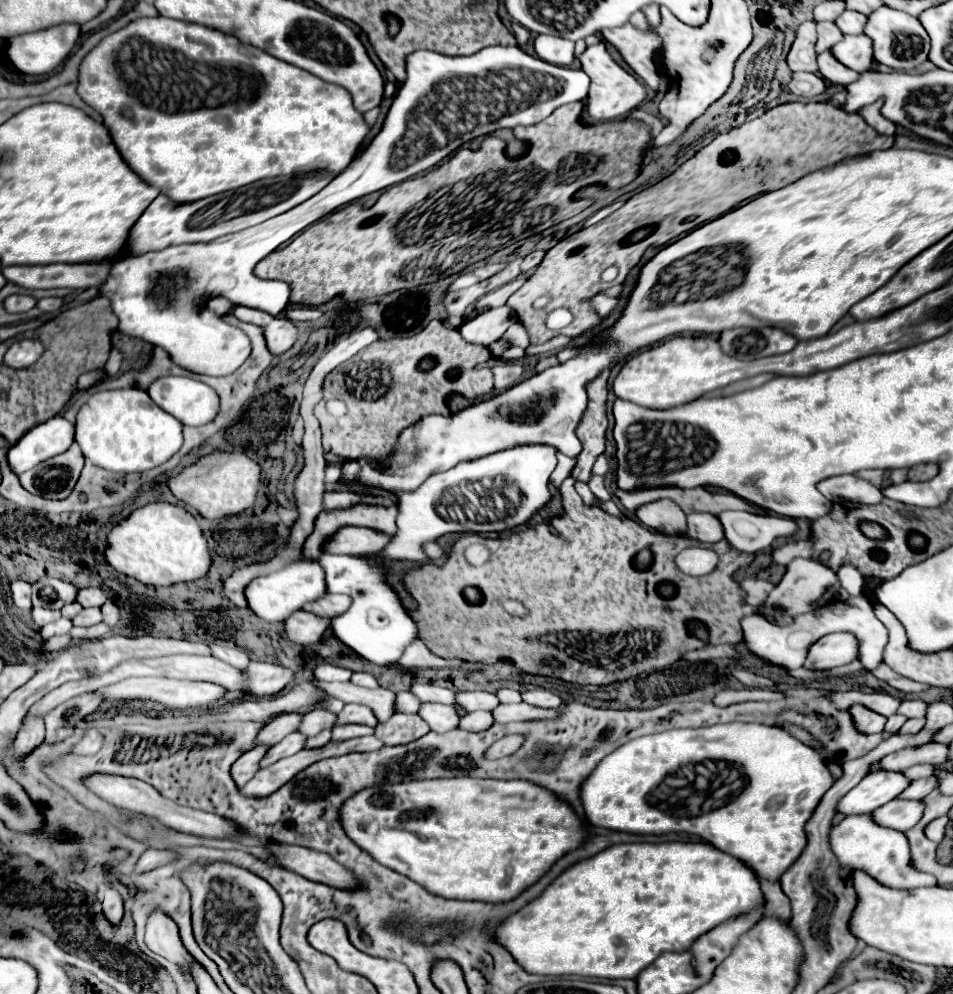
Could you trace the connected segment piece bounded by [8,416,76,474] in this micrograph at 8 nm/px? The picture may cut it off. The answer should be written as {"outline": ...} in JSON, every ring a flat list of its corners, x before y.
{"outline":[[54,416,52,420,32,428,8,452,8,464,12,472,22,474,34,468,38,462,66,452,74,442,74,432,74,424,64,416]]}

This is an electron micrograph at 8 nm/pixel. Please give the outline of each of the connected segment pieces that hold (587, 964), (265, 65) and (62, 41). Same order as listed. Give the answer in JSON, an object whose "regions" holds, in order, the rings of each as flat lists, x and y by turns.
{"regions":[[[708,842,616,844,568,868,538,900,510,916,496,930,496,940,530,974,636,978,662,952,688,952,704,932,734,920,734,916,754,912,764,902,766,898,756,874]],[[164,16,138,18,106,36,80,64,78,94,102,114,126,164,144,182,156,186,178,204,234,190,262,178,312,170,340,174,370,130,342,86,324,82,298,66,244,44,234,34]],[[56,24,40,32,10,36,6,40,6,56,20,72,32,74,32,76,44,76,44,74,54,72,70,56,78,38,80,38,80,24]]]}

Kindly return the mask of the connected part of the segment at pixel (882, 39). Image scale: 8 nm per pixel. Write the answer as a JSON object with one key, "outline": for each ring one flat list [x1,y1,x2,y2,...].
{"outline":[[880,6,876,12,868,16,864,34,868,34,874,42,874,60,894,70,912,70,914,66,928,60,928,50,930,50,928,34,924,32,924,26,916,16,908,16,906,12,888,6]]}

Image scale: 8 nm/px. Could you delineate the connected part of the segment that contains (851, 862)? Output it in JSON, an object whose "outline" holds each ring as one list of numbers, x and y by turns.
{"outline":[[856,814,846,816,840,824,832,828,832,850,842,866,848,866,852,870,866,870,872,878,876,878,880,884,900,890,912,890,912,888,926,888,936,886,936,878,932,874,916,872,910,866,910,850,908,850,908,838,904,832,896,832,894,828,884,828,872,820,872,814]]}

